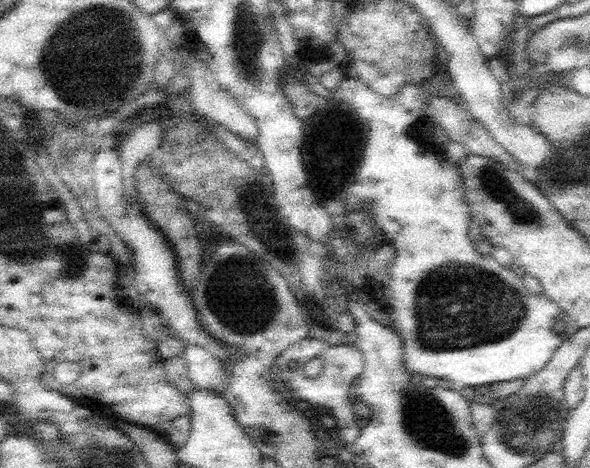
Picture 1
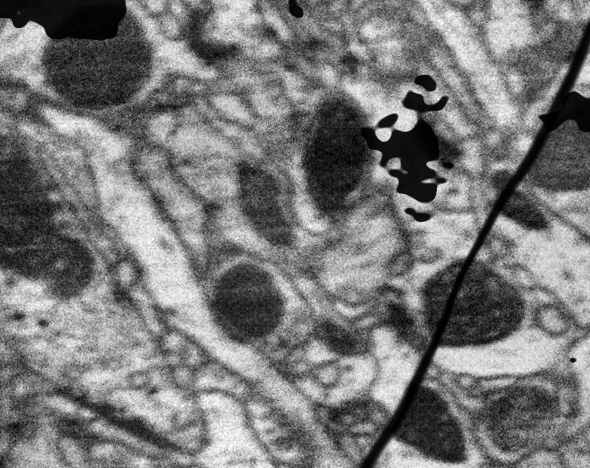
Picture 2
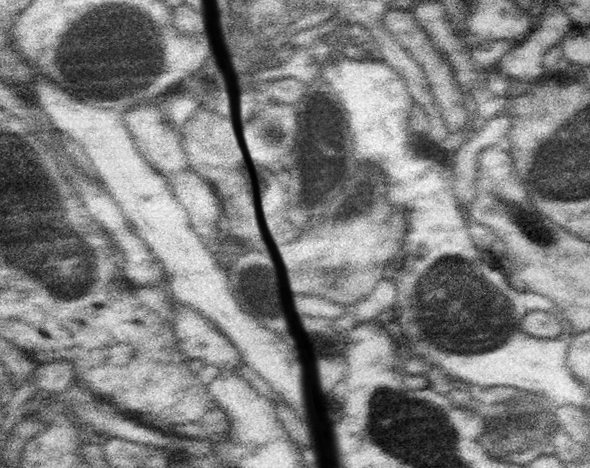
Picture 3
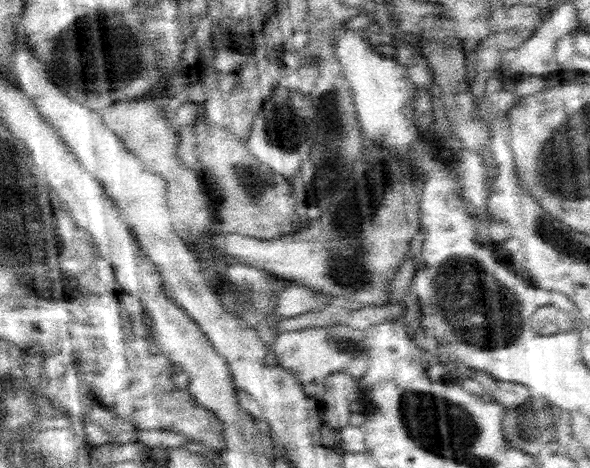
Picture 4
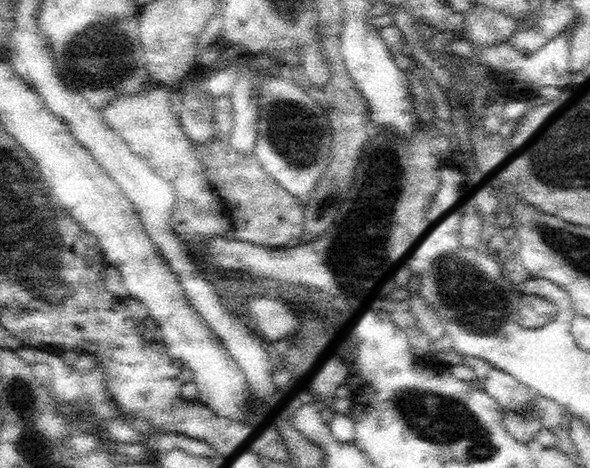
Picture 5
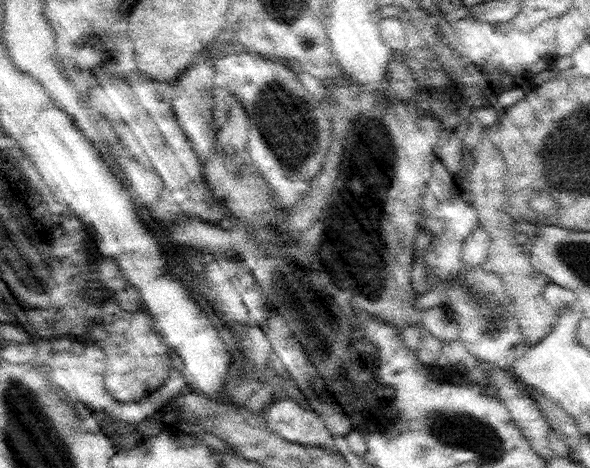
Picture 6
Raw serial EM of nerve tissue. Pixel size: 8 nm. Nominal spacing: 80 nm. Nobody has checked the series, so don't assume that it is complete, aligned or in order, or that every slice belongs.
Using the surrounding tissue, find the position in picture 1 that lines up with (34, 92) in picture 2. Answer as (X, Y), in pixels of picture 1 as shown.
(31, 91)

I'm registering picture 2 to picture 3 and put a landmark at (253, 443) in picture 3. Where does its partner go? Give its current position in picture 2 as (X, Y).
(238, 454)

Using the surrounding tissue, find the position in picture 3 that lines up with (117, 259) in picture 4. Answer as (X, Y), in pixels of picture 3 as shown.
(132, 256)

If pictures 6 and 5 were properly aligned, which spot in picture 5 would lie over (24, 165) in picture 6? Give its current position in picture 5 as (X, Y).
(27, 168)

